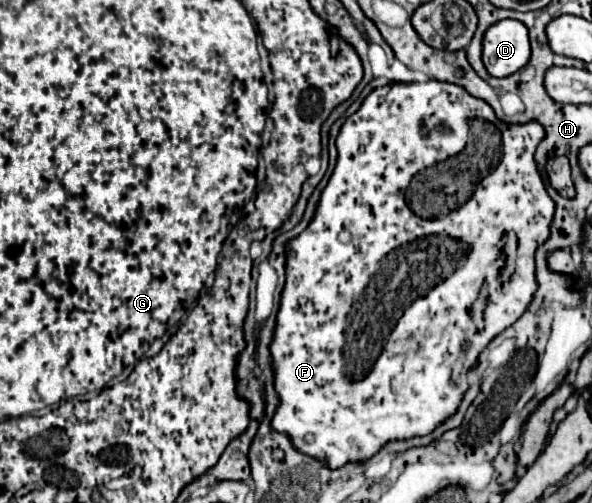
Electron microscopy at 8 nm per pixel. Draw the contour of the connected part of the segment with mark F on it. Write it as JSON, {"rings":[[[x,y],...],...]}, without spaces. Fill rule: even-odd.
{"rings":[[[429,80],[429,82],[421,82],[421,84],[419,82],[387,84],[387,86],[375,88],[363,100],[361,108],[353,116],[347,118],[347,122],[341,126],[341,132],[337,136],[339,160],[337,160],[335,172],[329,178],[329,184],[325,186],[325,190],[321,194],[317,214],[315,214],[313,222],[297,238],[289,240],[289,244],[285,248],[287,282],[285,282],[285,290],[281,294],[275,338],[271,342],[271,354],[273,354],[273,366],[275,366],[275,390],[281,398],[281,406],[277,408],[271,426],[277,432],[287,434],[299,452],[325,460],[329,464],[329,468],[339,468],[347,462],[371,458],[389,440],[425,436],[425,434],[433,432],[435,426],[439,426],[443,420],[447,420],[457,410],[461,396],[465,394],[465,390],[469,386],[467,372],[477,364],[479,352],[499,332],[503,332],[507,326],[511,326],[527,310],[527,306],[533,298],[533,292],[537,290],[533,254],[535,254],[535,248],[547,240],[549,224],[551,224],[553,210],[555,210],[553,208],[555,204],[549,198],[545,184],[537,172],[535,160],[533,160],[535,148],[543,140],[543,136],[545,136],[545,130],[539,122],[507,126],[495,118],[493,108],[485,100],[473,98],[465,88],[461,88],[457,84],[439,82],[439,80]],[[507,230],[513,230],[519,238],[517,272],[511,276],[511,282],[499,282],[499,286],[497,286],[495,276],[497,276],[499,262],[503,258],[501,246],[503,246],[503,236]],[[485,280],[489,282],[491,292],[489,292],[489,302],[487,302],[485,316],[483,316],[485,326],[483,326],[483,330],[477,330],[475,324],[471,322],[467,310],[475,302],[475,294]]]}

